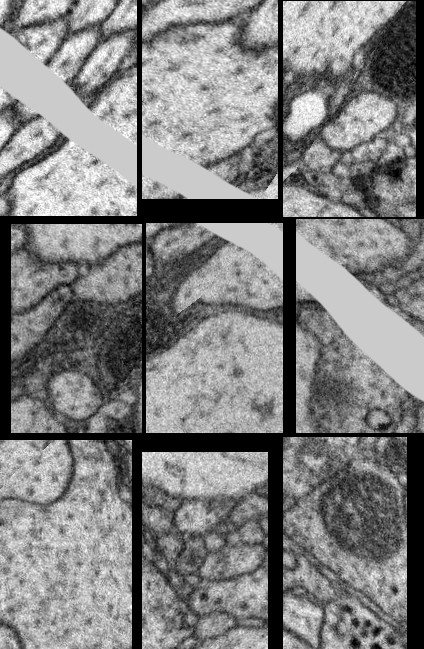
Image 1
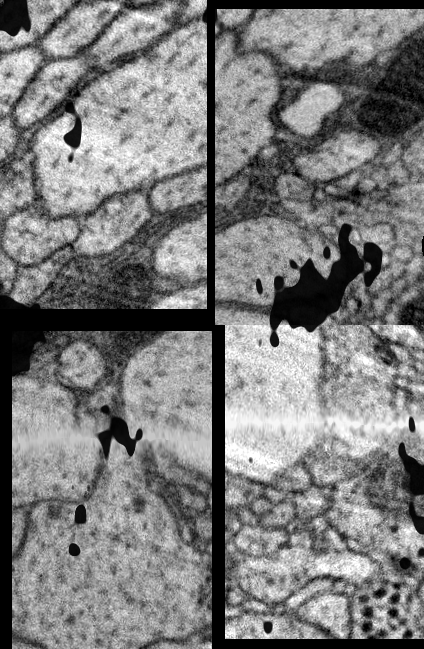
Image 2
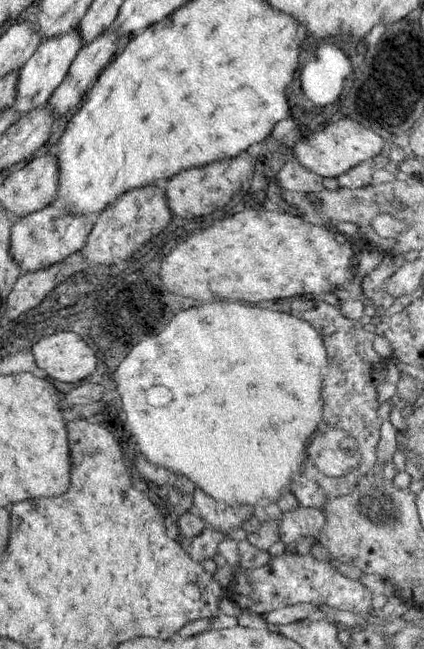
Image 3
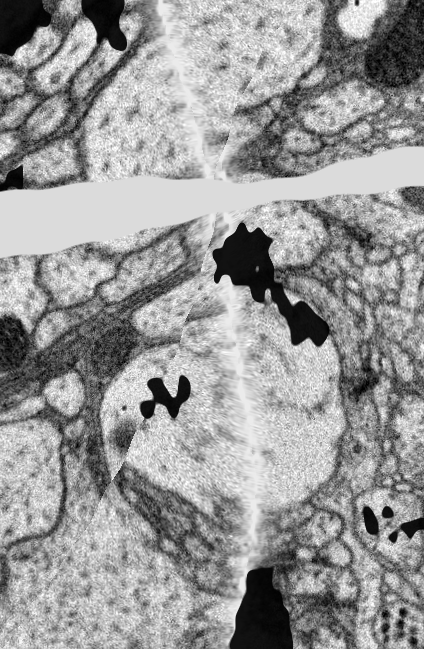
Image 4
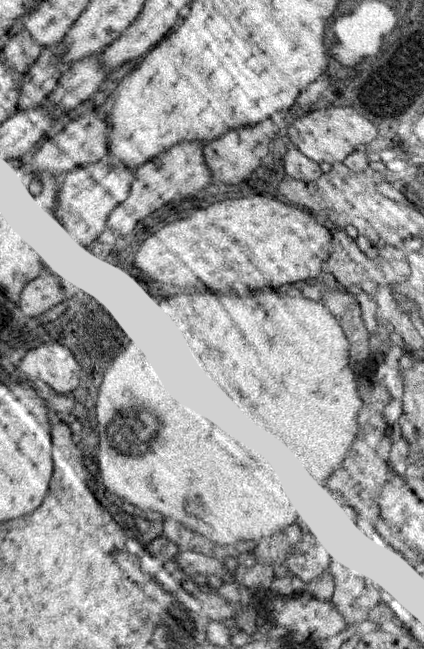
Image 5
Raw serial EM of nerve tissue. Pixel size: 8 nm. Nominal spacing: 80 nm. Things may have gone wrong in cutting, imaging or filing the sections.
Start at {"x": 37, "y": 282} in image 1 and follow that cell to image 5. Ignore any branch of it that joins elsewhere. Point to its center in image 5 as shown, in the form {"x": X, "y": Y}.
{"x": 86, "y": 198}

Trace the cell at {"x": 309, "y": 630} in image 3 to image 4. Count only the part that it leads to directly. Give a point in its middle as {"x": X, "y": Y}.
{"x": 330, "y": 644}

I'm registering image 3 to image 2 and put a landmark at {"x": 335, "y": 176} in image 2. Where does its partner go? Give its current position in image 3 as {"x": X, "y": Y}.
{"x": 349, "y": 166}

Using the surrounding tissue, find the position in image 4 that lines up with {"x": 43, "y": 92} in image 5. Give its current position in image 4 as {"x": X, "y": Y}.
{"x": 36, "y": 105}

